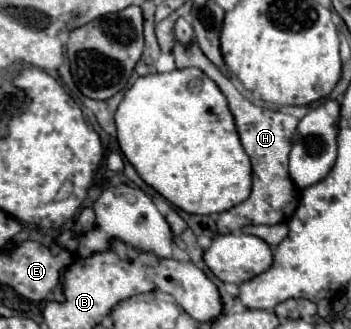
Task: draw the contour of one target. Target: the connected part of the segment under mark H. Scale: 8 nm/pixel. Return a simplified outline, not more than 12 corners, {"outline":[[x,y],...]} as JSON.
{"outline":[[198,44],[176,68],[200,68],[230,104],[252,162],[252,194],[218,214],[220,234],[292,218],[288,174],[298,118],[252,104]]}

